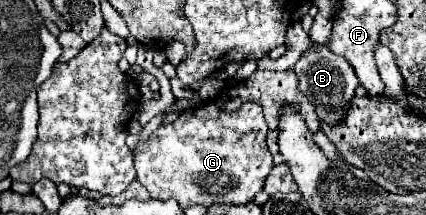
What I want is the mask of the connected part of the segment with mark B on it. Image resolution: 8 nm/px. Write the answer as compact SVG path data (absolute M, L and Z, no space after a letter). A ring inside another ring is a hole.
M314 46L300 56L294 72L298 76L298 88L304 92L304 96L308 96L308 100L312 100L318 120L330 126L338 126L344 120L344 114L348 114L348 104L352 102L354 90L358 86L358 78L348 60L330 52L326 46Z

